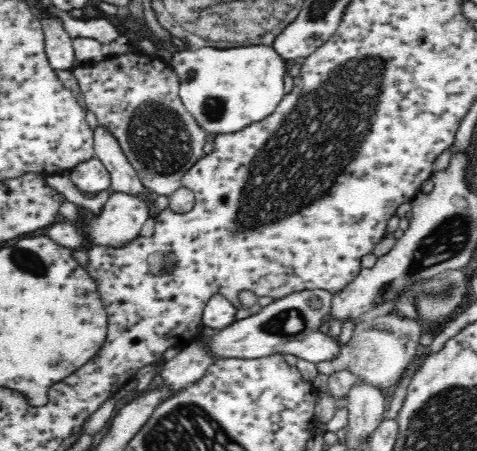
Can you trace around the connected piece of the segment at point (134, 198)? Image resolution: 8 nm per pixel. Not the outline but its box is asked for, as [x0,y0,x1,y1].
[86,191,151,248]

